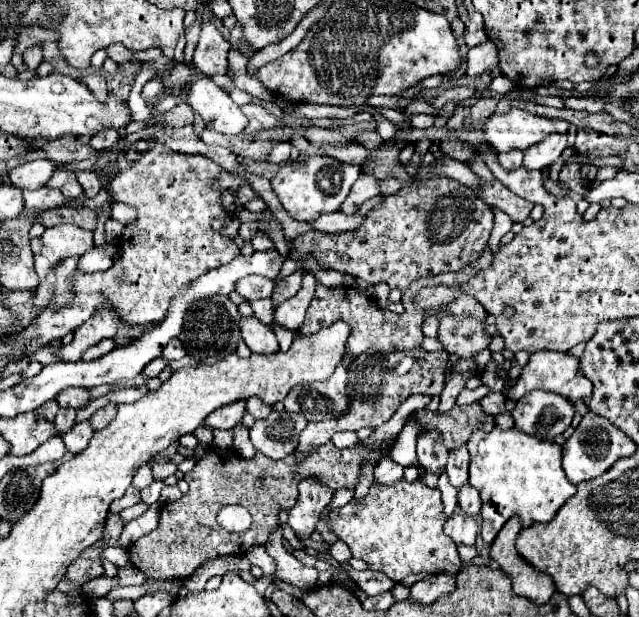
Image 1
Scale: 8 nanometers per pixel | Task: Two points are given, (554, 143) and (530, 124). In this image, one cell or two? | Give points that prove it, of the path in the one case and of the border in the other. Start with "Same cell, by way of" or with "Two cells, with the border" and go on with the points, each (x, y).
Two cells, with the border (523, 151), (526, 151), (528, 148), (531, 148), (534, 144), (540, 143), (548, 134), (554, 132), (568, 133)

